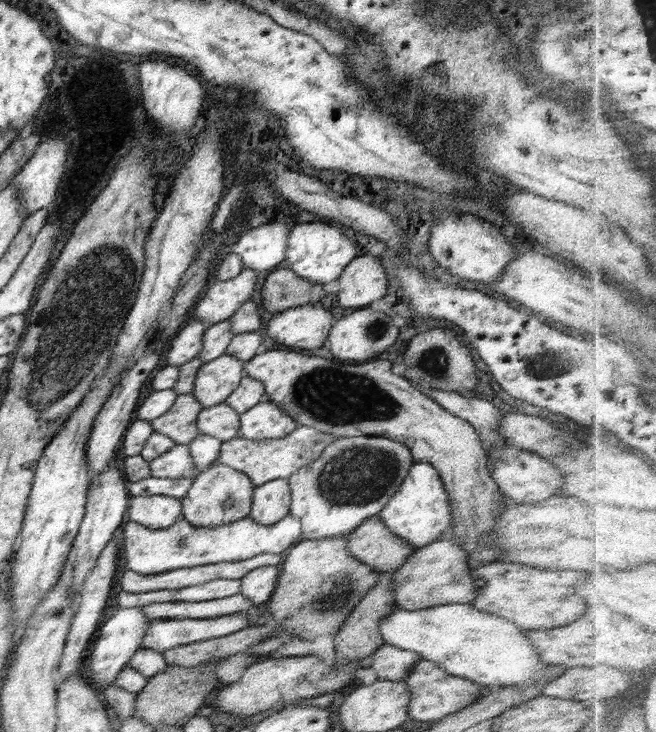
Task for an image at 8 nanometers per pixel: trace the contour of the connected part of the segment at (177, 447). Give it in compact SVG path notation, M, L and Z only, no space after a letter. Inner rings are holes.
M175 444L172 450L150 460L149 467L155 478L180 479L197 475L197 466L190 449L183 444Z

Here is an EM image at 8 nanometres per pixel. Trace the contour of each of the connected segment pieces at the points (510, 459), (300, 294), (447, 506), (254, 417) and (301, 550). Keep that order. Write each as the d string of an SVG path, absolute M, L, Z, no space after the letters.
M504 445L489 452L487 467L492 479L500 488L500 493L514 503L542 502L554 494L560 494L560 486L564 484L563 474L550 459L542 458L529 450Z
M281 268L268 274L259 286L264 306L272 313L306 304L316 304L326 296L321 284L298 276L293 270Z
M417 461L410 466L400 489L377 515L392 531L392 534L408 541L414 548L424 548L444 536L450 530L452 505L438 471L429 462Z
M267 399L244 411L239 419L238 436L248 440L284 438L299 426L299 422L296 422L286 411Z
M343 535L321 540L300 541L286 550L276 588L268 604L270 604L271 624L280 626L287 638L298 636L298 638L306 639L306 636L310 634L313 640L314 636L336 635L360 600L378 584L382 574L354 558L348 552L347 546L348 538Z

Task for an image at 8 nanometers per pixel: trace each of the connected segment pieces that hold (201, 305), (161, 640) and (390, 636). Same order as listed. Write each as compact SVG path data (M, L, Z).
M249 268L230 280L214 282L198 299L190 319L198 319L209 325L229 320L242 304L251 300L256 284L258 272Z
M246 614L222 616L214 620L149 620L142 647L163 653L185 644L228 636L246 627Z
M452 603L420 610L394 607L388 616L380 620L378 629L386 645L419 654L448 674L486 688L494 685L525 687L538 679L546 678L546 682L550 682L558 677L548 663L539 660L536 647L523 634L524 630L471 604Z

